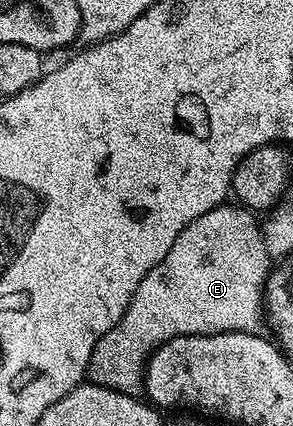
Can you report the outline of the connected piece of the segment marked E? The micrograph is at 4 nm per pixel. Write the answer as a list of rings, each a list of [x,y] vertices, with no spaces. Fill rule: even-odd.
[[[225,204],[182,228],[178,240],[170,244],[170,252],[138,284],[124,319],[98,340],[90,356],[87,381],[139,395],[145,389],[148,359],[165,342],[191,334],[259,331],[265,317],[263,289],[270,255],[256,218],[253,211],[239,204]]]

